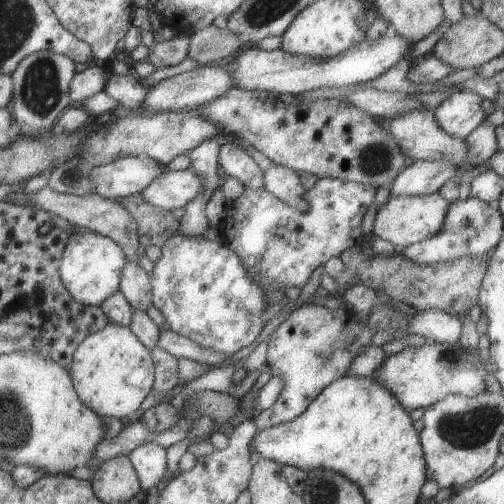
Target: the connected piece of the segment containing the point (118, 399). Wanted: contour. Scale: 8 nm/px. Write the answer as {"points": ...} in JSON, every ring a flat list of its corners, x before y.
{"points":[[108,324,102,330,89,334,73,354,71,374,76,394,98,416,112,416,121,421,136,412,142,401,153,390,155,364,148,350,130,327]]}

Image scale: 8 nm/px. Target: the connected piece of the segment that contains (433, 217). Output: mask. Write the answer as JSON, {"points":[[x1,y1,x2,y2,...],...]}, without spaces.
{"points":[[439,192,416,196,392,196,384,204,377,208,373,234,376,237,392,242,394,246,402,250,411,244,422,242,442,230,444,216,448,212,450,203,440,196]]}

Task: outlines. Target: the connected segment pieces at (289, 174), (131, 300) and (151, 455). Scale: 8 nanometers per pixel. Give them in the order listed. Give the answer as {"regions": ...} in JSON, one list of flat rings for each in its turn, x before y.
{"regions":[[[272,164,268,170,264,171,264,189,271,192,288,206,301,207,304,201,303,196,307,194,302,181,300,180,300,173,292,170,284,165]],[[128,261,120,274,120,292,133,310,146,311,152,305,152,286,149,272,140,264]],[[146,442,134,448,128,455,140,481,141,494,137,500,139,503,145,500,148,490,158,486,158,482,167,474,166,454,168,452,162,446]]]}

